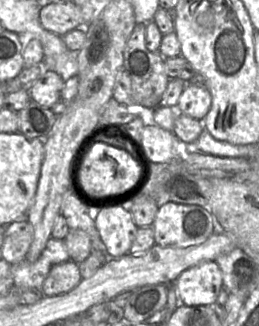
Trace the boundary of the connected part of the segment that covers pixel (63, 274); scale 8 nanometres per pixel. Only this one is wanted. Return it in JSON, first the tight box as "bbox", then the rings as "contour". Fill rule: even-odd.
{"bbox":[41,260,82,296],"contour":[[[69,260],[51,267],[43,282],[41,293],[43,296],[56,296],[67,293],[75,288],[82,280],[79,266]]]}

